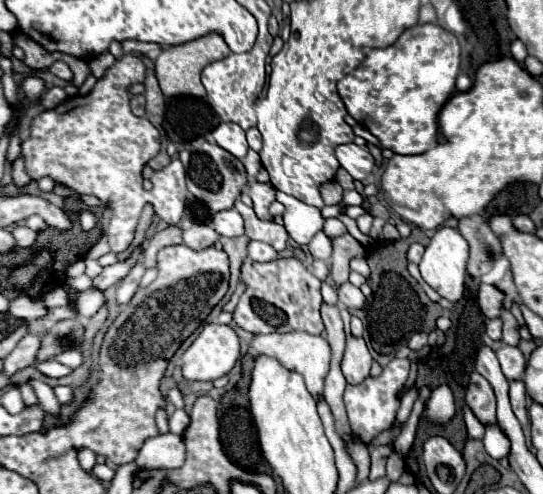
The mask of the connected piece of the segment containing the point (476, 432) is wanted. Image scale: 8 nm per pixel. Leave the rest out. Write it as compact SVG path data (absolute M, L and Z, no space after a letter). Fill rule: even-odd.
M465 407L465 411L463 411L463 419L465 419L467 435L469 435L471 439L481 439L481 437L483 437L483 433L485 433L485 427L477 421L477 417L471 413L471 409L469 409L469 407Z

